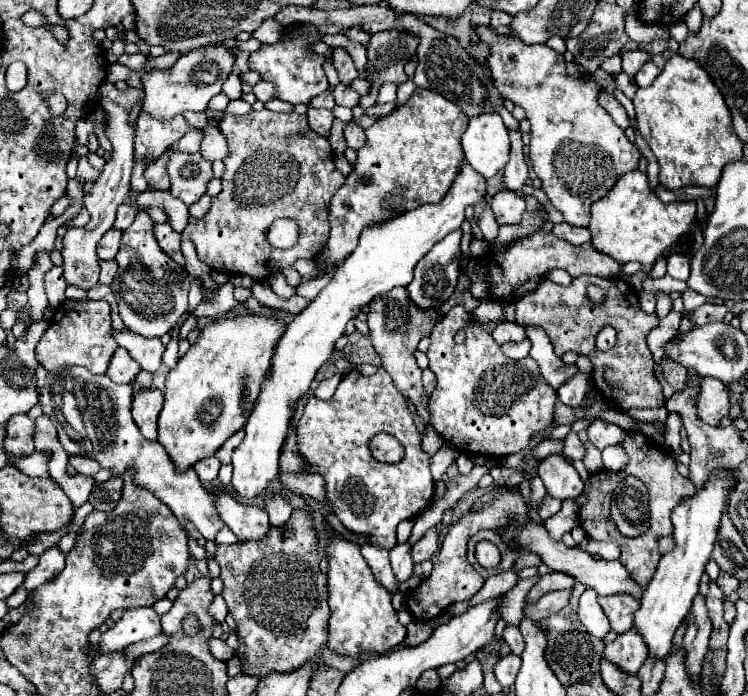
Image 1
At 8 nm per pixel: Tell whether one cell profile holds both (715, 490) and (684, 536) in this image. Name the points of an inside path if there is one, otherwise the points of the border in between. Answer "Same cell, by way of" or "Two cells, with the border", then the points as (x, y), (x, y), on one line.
Same cell, by way of (698, 516)

